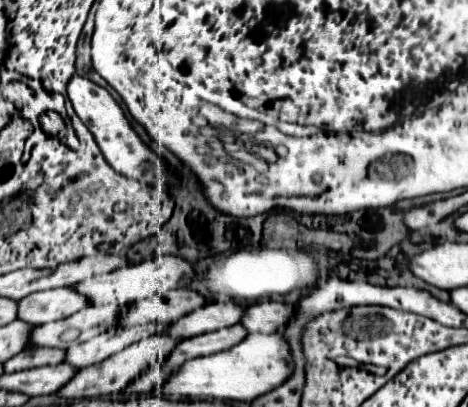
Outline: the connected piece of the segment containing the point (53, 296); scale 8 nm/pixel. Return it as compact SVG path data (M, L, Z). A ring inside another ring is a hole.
M54 288L28 294L18 300L18 320L28 324L46 324L68 318L86 306L86 298L72 288Z

